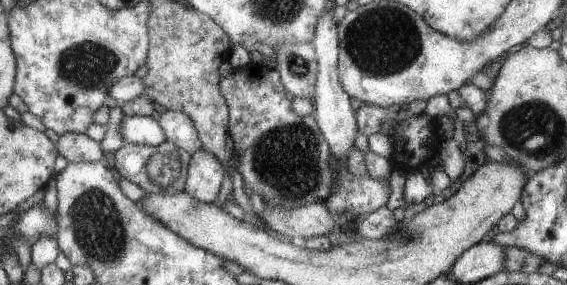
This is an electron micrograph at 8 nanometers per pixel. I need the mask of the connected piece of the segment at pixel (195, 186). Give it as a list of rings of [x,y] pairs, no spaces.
[[[204,147],[190,159],[185,191],[196,200],[214,203],[225,177],[225,167],[212,151]]]

